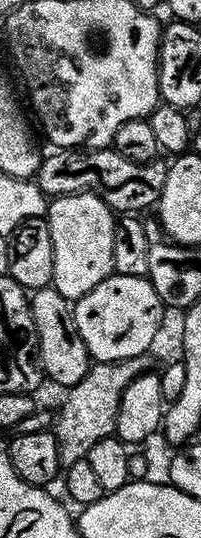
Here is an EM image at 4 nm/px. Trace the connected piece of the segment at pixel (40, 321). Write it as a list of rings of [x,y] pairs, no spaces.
[[[54,287],[38,288],[31,293],[34,326],[38,334],[40,347],[40,366],[47,379],[60,383],[64,390],[70,389],[82,381],[90,367],[90,357],[86,350],[86,342],[82,342],[82,334],[78,334],[78,326],[74,322],[73,305]]]

